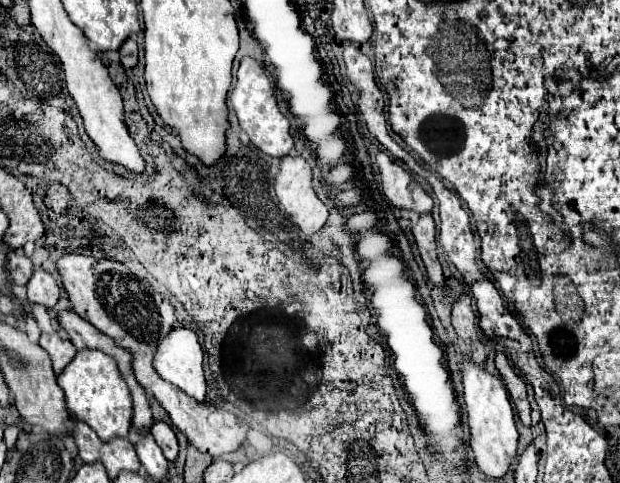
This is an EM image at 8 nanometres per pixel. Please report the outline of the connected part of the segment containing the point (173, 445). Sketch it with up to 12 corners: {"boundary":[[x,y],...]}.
{"boundary":[[154,421],[152,435],[168,461],[178,457],[178,441],[170,425]]}

